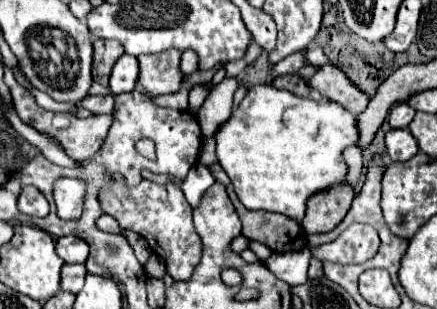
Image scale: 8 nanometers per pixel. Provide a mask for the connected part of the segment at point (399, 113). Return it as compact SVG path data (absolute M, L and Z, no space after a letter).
M398 103L390 109L388 123L392 129L406 129L412 123L414 115L416 115L416 111L412 107L408 107L408 103Z

